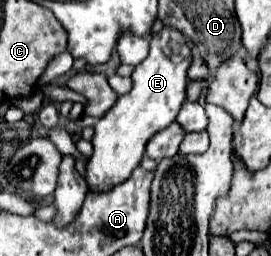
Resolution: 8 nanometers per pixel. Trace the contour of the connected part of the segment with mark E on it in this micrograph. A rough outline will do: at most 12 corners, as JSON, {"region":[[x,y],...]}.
{"region":[[165,26],[99,118],[89,190],[125,182],[175,122],[193,52]]}

